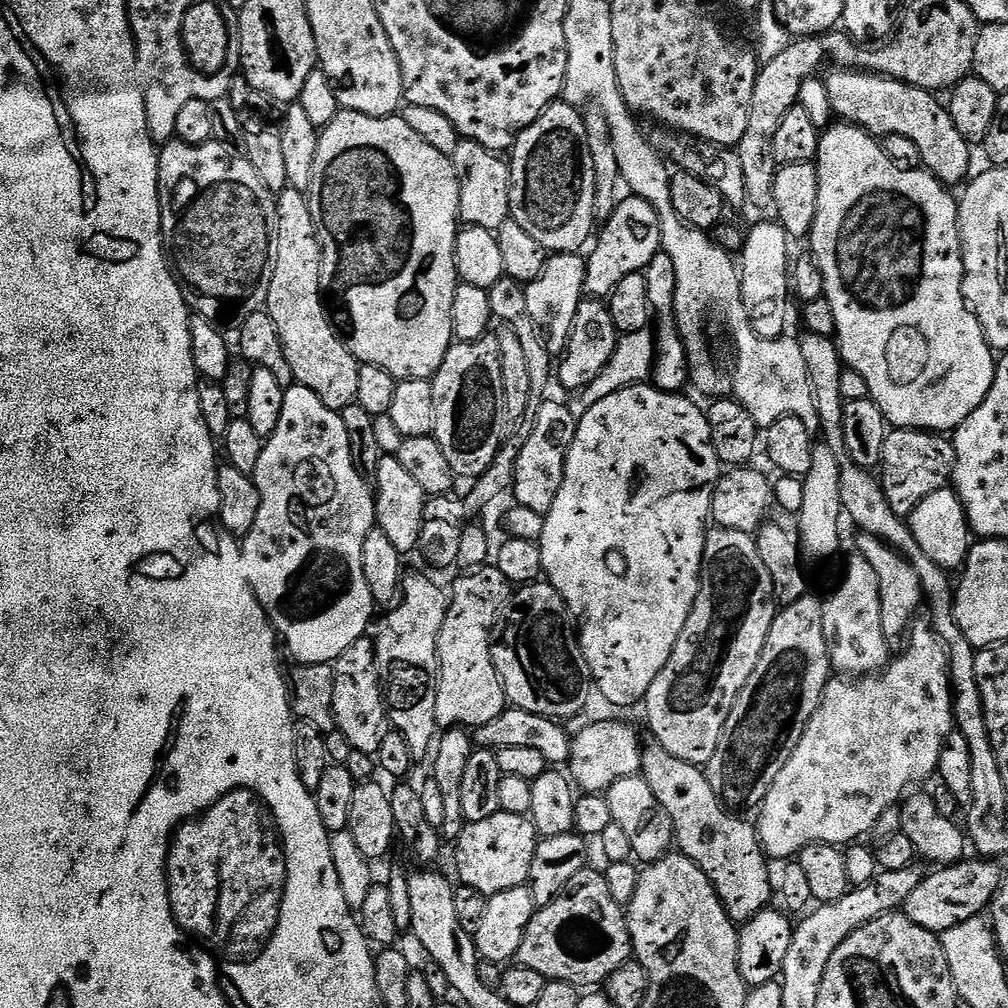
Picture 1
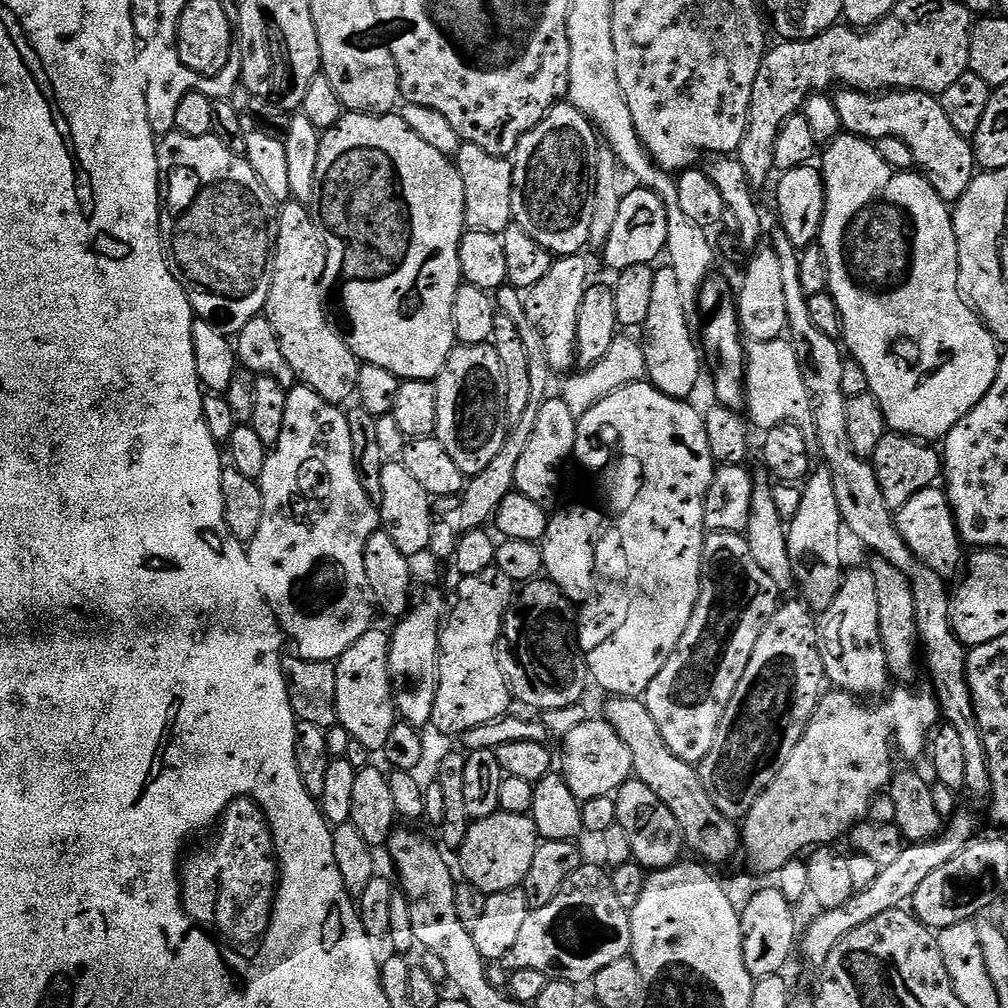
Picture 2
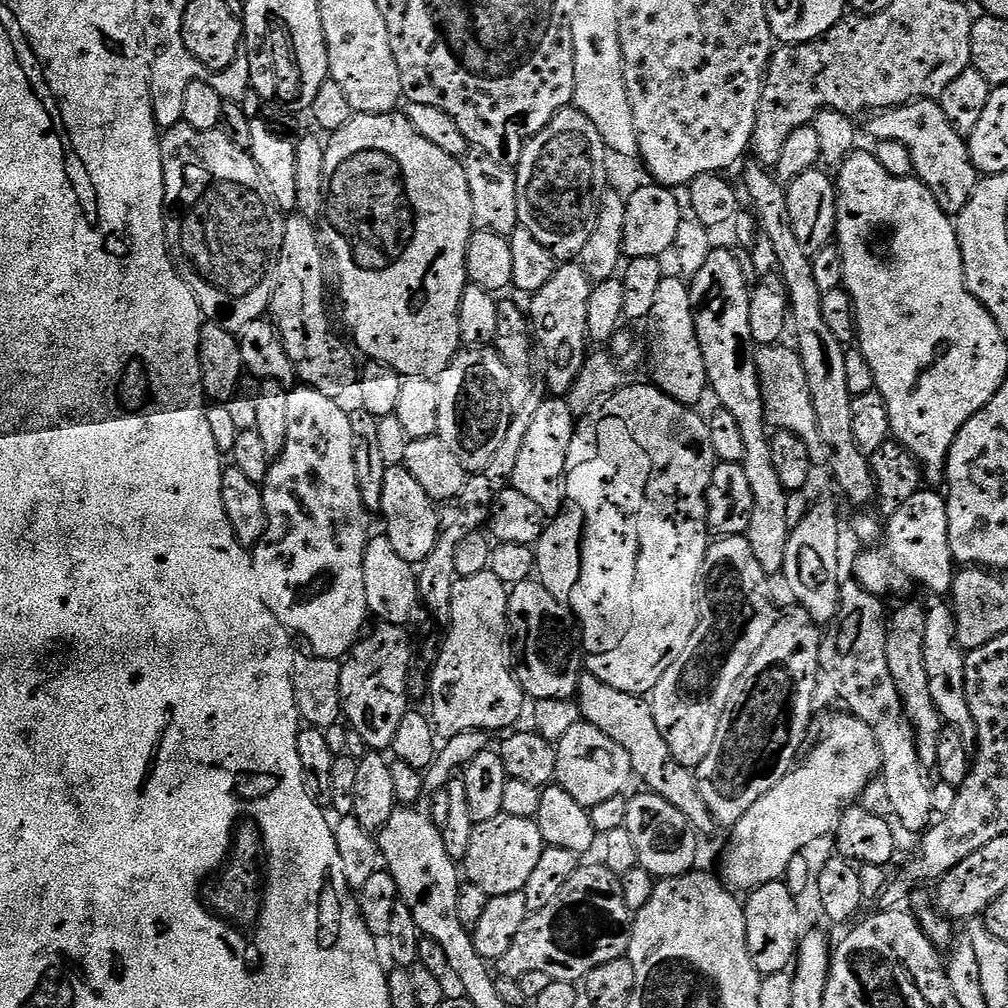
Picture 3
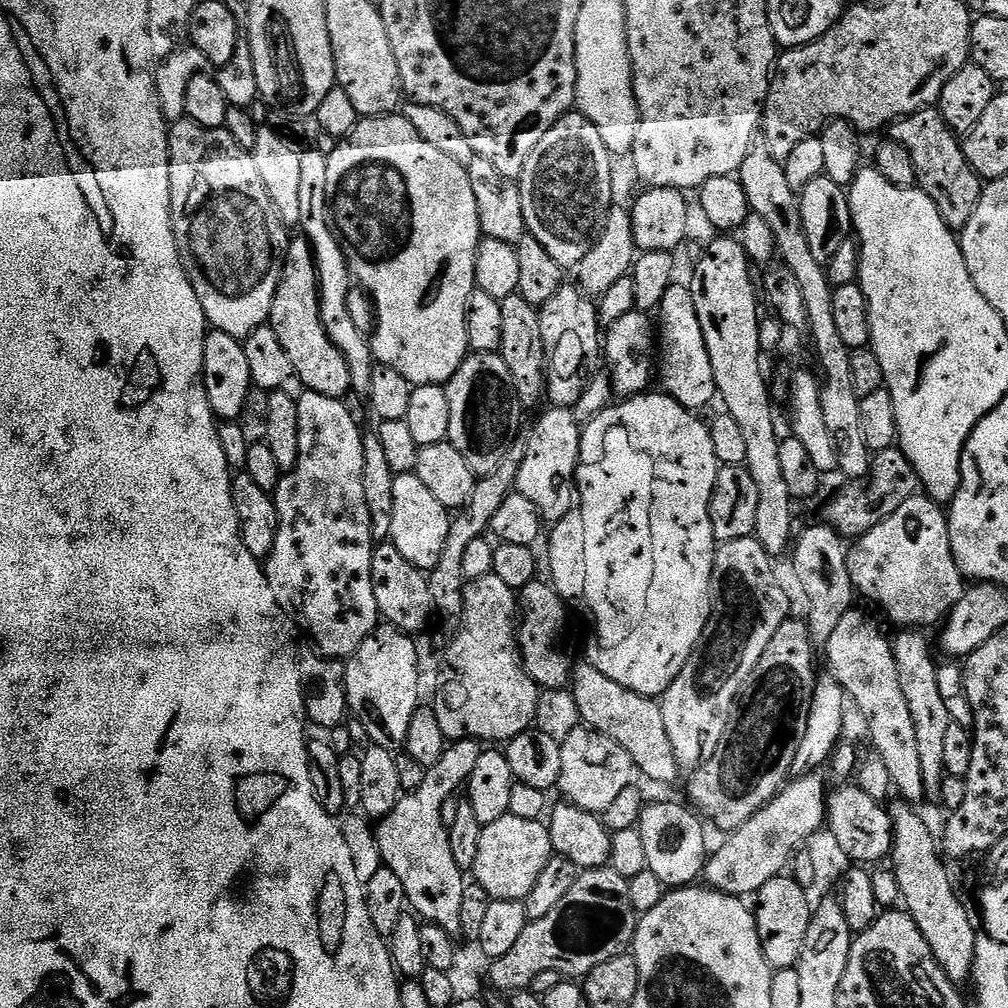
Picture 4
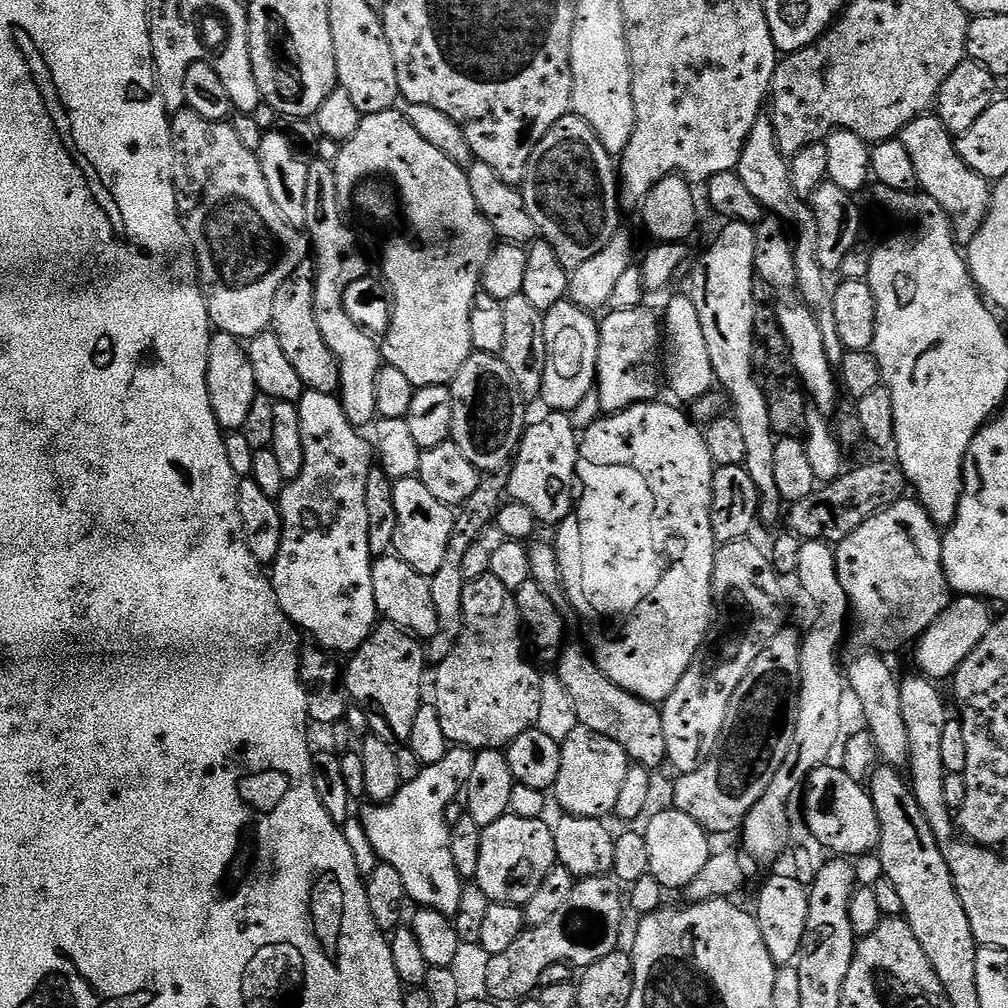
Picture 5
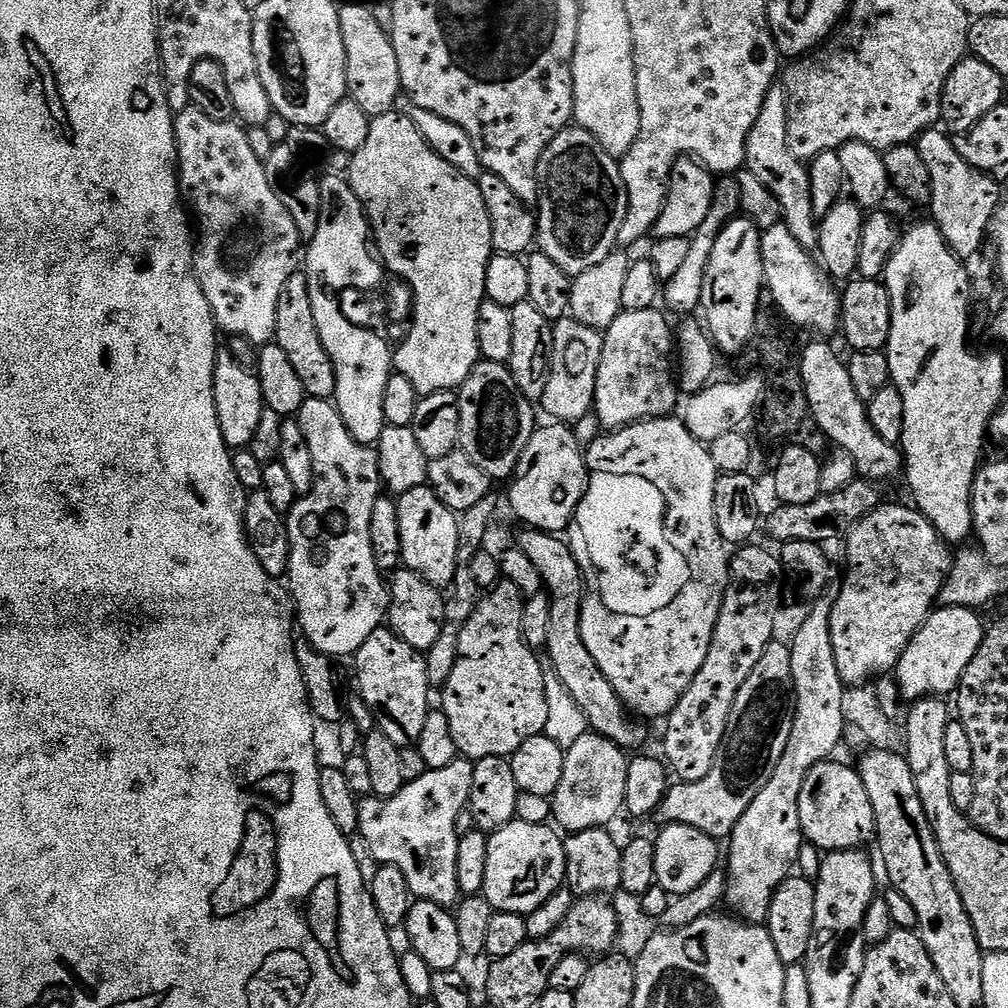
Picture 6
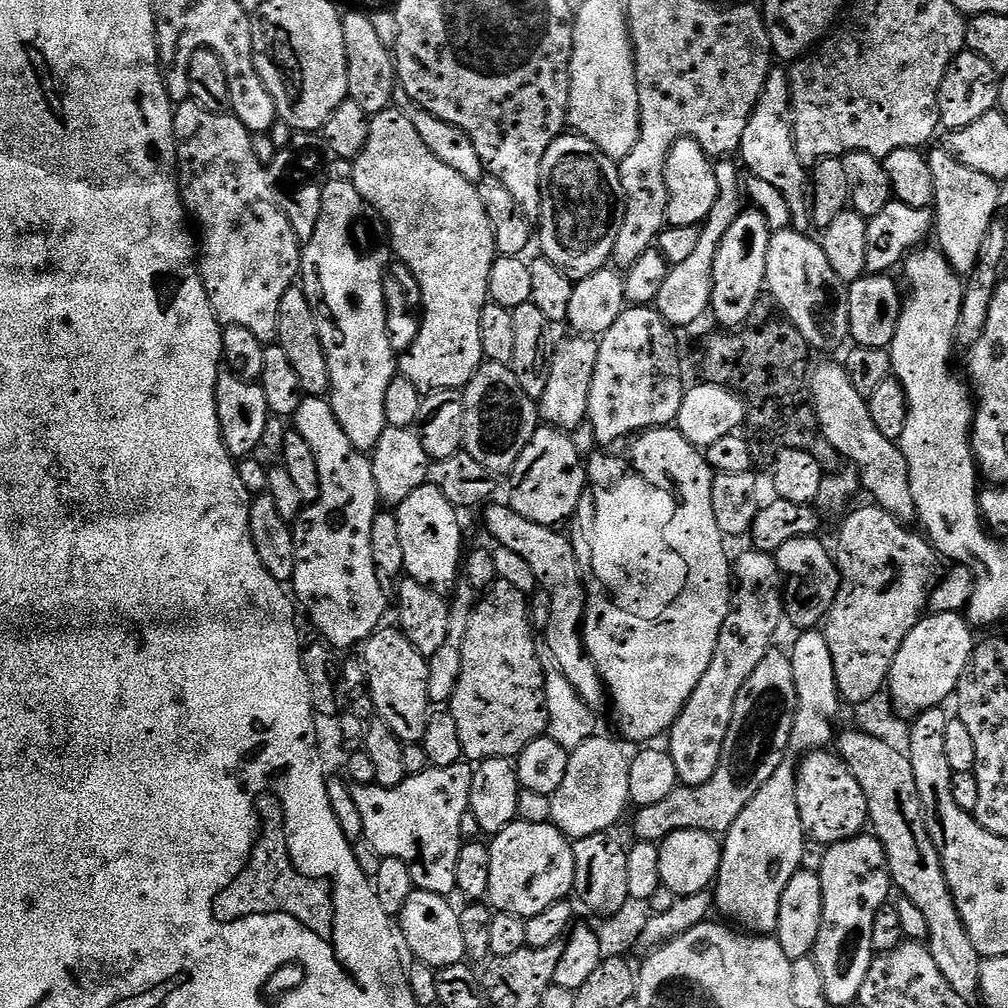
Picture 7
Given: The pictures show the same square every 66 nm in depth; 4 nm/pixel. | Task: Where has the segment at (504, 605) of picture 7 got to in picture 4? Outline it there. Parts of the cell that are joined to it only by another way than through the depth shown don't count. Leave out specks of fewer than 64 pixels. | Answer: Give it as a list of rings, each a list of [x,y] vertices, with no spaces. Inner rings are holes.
[[[491,575],[465,583],[464,617],[461,618],[460,632],[443,656],[444,669],[440,672],[440,685],[436,688],[434,707],[445,741],[455,742],[471,738],[481,742],[507,742],[535,725],[542,689],[528,677],[520,659],[518,596],[514,589],[502,582],[502,578]]]

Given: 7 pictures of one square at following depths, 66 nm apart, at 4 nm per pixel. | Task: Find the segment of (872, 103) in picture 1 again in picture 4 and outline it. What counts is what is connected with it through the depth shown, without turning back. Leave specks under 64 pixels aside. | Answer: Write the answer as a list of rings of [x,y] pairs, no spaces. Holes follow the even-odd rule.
[[[930,107],[897,120],[891,125],[890,136],[902,146],[906,146],[906,150],[910,150],[910,158],[914,158],[916,183],[932,199],[934,206],[938,206],[949,228],[962,230],[966,222],[970,222],[978,206],[982,181],[980,175],[970,166],[970,162],[966,162],[964,146],[957,133],[952,132],[950,126],[946,126],[940,111]]]

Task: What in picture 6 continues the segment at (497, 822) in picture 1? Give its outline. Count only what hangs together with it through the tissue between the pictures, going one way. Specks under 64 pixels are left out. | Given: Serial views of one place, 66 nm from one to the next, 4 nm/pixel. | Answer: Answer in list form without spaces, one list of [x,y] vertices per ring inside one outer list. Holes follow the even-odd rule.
[[[515,819],[488,836],[486,882],[482,895],[488,899],[493,910],[527,918],[534,910],[538,910],[538,906],[542,906],[542,902],[546,902],[546,898],[550,898],[550,894],[565,887],[565,884],[566,850],[561,833],[555,827]]]

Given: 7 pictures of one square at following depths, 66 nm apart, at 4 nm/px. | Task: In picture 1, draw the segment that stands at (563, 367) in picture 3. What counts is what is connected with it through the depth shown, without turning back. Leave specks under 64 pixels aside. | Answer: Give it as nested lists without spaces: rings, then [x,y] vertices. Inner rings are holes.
[[[557,252],[549,255],[546,270],[542,270],[542,274],[534,278],[534,282],[526,285],[526,310],[544,337],[544,345],[553,354],[563,353],[568,344],[570,330],[574,326],[574,314],[578,314],[578,306],[586,296],[584,283],[587,269],[583,255]]]

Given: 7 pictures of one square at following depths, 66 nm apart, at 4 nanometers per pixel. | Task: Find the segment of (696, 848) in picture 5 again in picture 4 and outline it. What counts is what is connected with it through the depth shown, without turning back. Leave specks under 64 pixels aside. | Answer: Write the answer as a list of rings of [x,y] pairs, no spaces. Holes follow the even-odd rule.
[[[645,803],[640,812],[638,827],[642,843],[646,846],[648,868],[658,874],[665,886],[669,889],[682,888],[695,885],[701,879],[710,848],[704,845],[705,825],[691,807]]]

